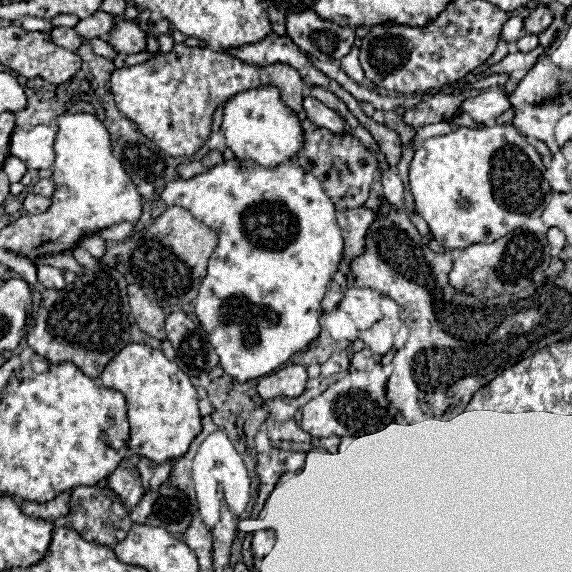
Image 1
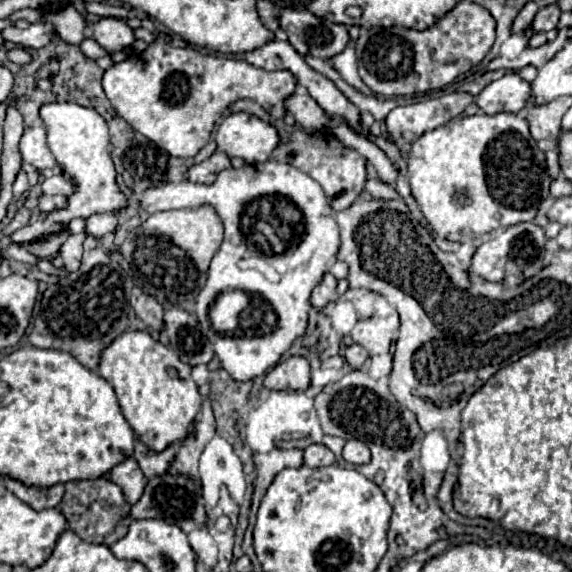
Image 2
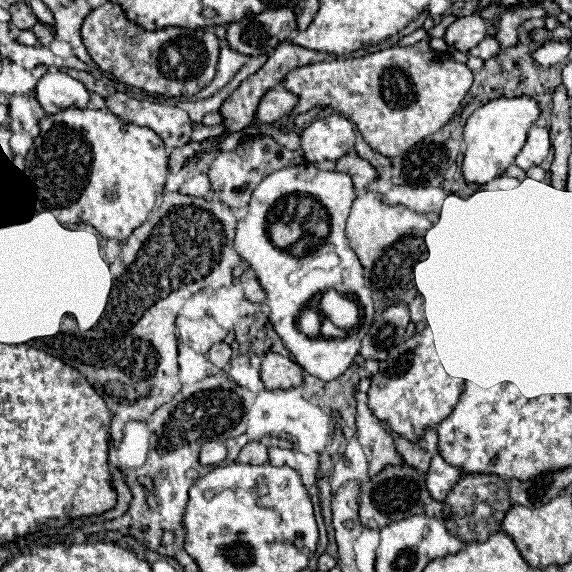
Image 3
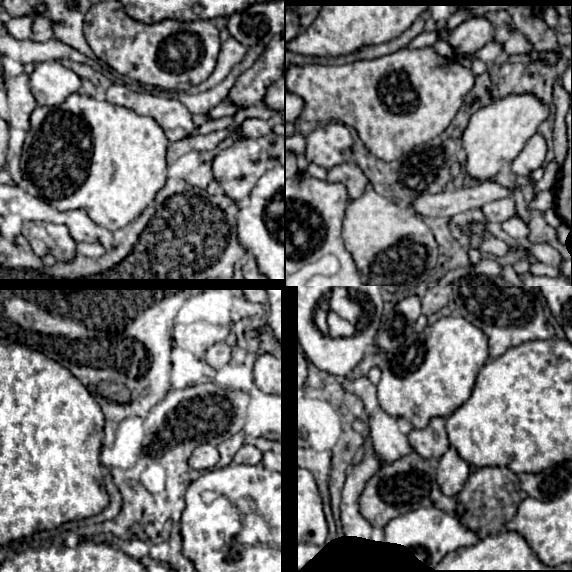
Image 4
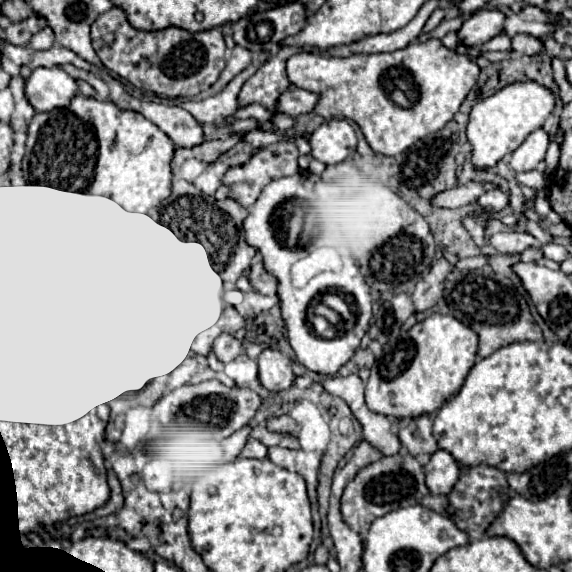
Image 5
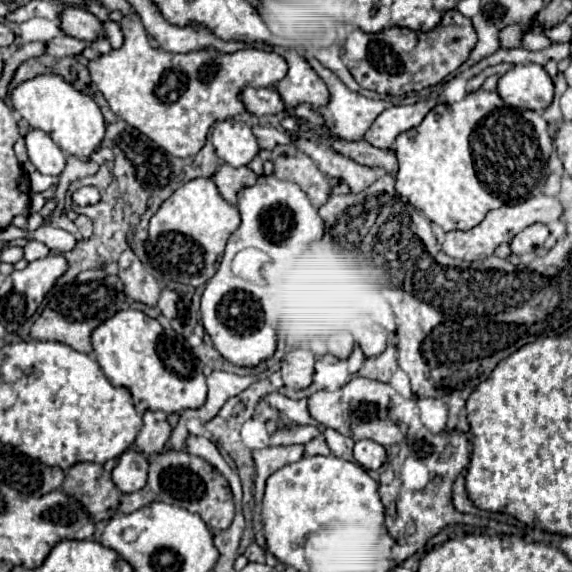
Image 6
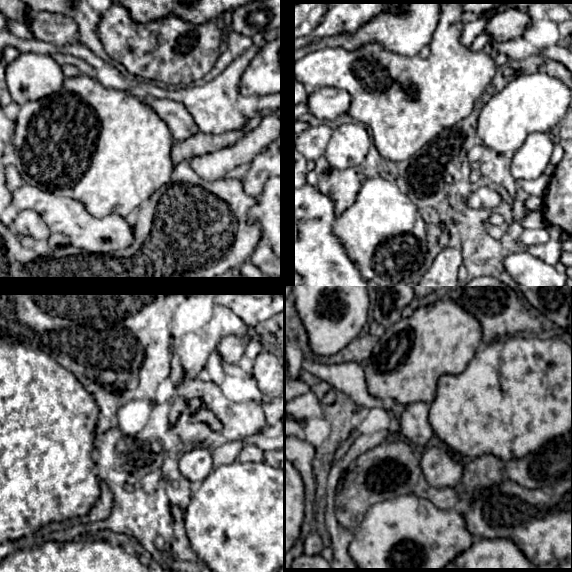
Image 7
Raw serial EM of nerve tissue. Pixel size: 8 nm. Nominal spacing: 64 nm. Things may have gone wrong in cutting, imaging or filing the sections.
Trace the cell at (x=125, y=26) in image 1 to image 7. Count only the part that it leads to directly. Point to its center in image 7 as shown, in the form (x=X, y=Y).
(x=506, y=25)

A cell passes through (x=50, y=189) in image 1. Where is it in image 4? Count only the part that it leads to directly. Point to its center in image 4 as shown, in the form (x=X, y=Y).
(x=447, y=204)

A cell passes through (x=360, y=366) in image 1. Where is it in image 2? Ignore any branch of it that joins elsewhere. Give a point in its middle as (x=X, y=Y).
(x=354, y=355)

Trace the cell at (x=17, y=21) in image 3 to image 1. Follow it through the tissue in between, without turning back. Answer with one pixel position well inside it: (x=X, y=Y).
(x=536, y=23)

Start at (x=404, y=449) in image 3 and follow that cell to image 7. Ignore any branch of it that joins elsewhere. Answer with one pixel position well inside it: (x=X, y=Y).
(x=415, y=420)

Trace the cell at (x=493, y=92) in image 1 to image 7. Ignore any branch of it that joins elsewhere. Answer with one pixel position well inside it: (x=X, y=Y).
(x=31, y=77)

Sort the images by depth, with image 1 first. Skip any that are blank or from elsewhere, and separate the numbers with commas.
1, 2, 3, 4, 5, 6, 7

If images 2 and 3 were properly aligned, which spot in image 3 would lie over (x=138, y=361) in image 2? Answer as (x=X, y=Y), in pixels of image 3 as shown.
(x=433, y=361)

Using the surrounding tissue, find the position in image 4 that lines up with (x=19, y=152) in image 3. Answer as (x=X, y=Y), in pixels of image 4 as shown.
(x=16, y=145)

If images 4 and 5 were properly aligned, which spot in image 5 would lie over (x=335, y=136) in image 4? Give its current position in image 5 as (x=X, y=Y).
(x=337, y=131)

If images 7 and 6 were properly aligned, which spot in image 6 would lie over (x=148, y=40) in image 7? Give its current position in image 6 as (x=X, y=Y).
(x=417, y=49)

